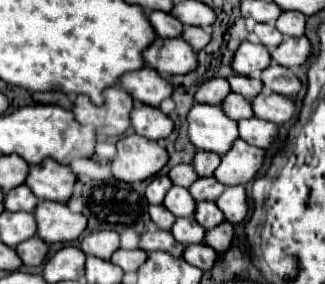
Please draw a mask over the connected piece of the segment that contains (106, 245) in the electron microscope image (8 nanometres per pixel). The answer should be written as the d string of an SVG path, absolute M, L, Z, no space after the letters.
M92 231L80 243L80 249L86 255L94 255L100 259L110 259L110 255L118 247L120 245L118 245L118 233L116 231Z

